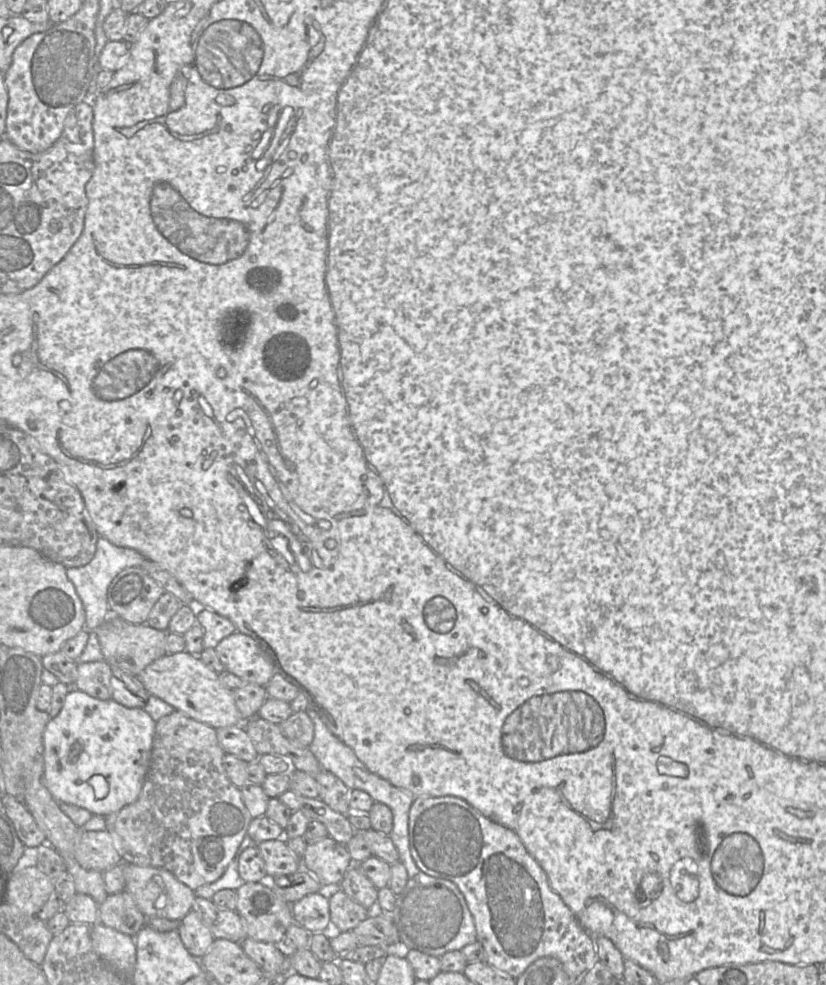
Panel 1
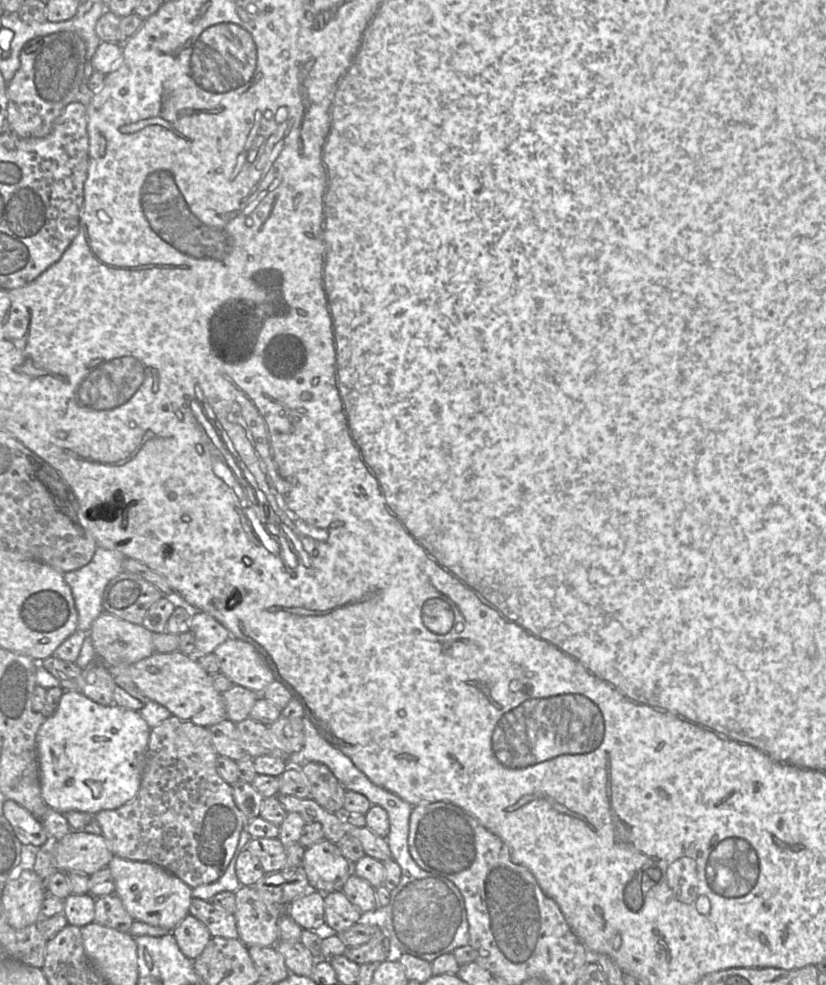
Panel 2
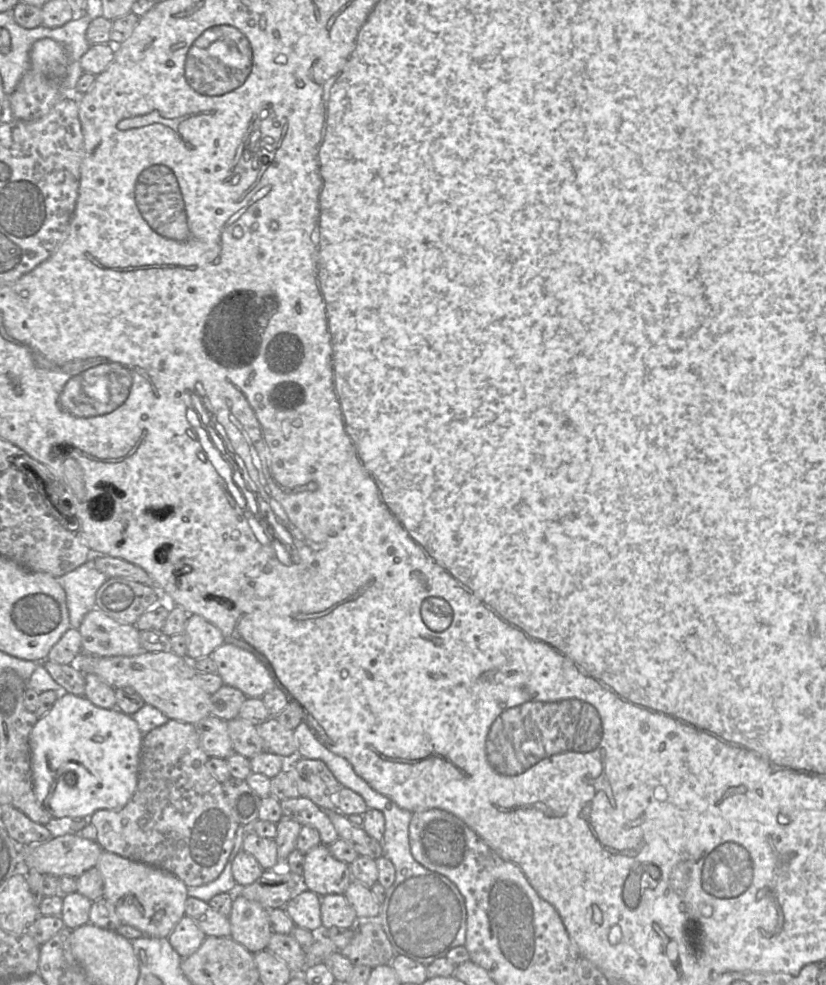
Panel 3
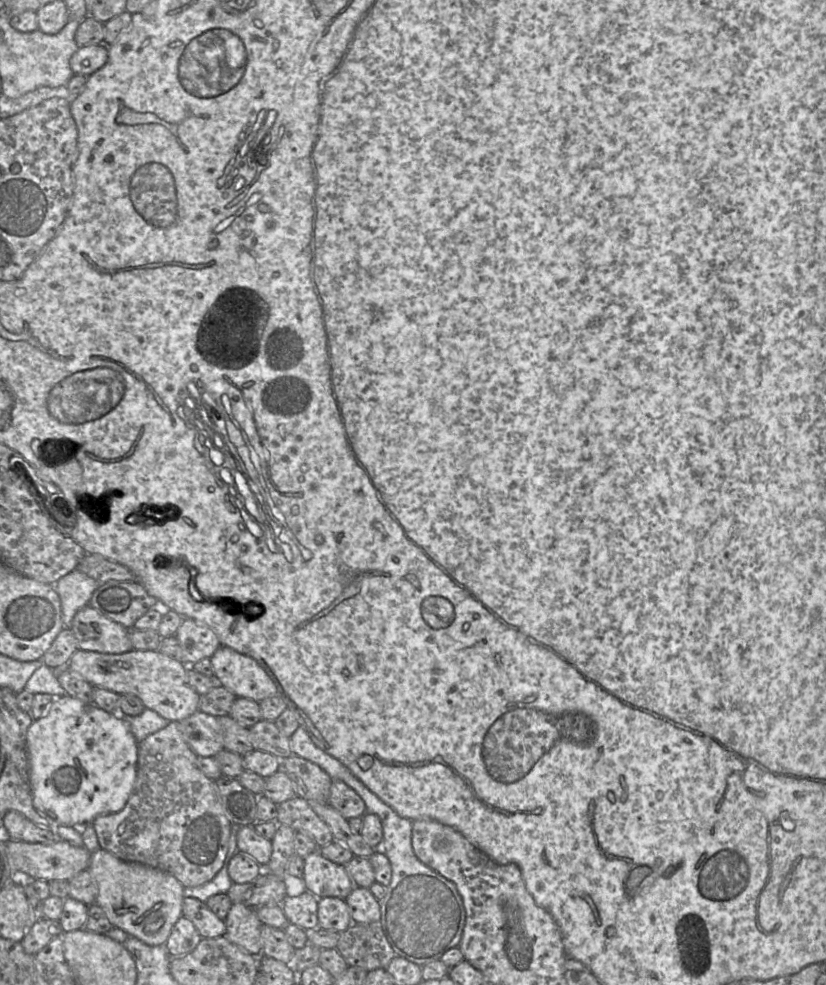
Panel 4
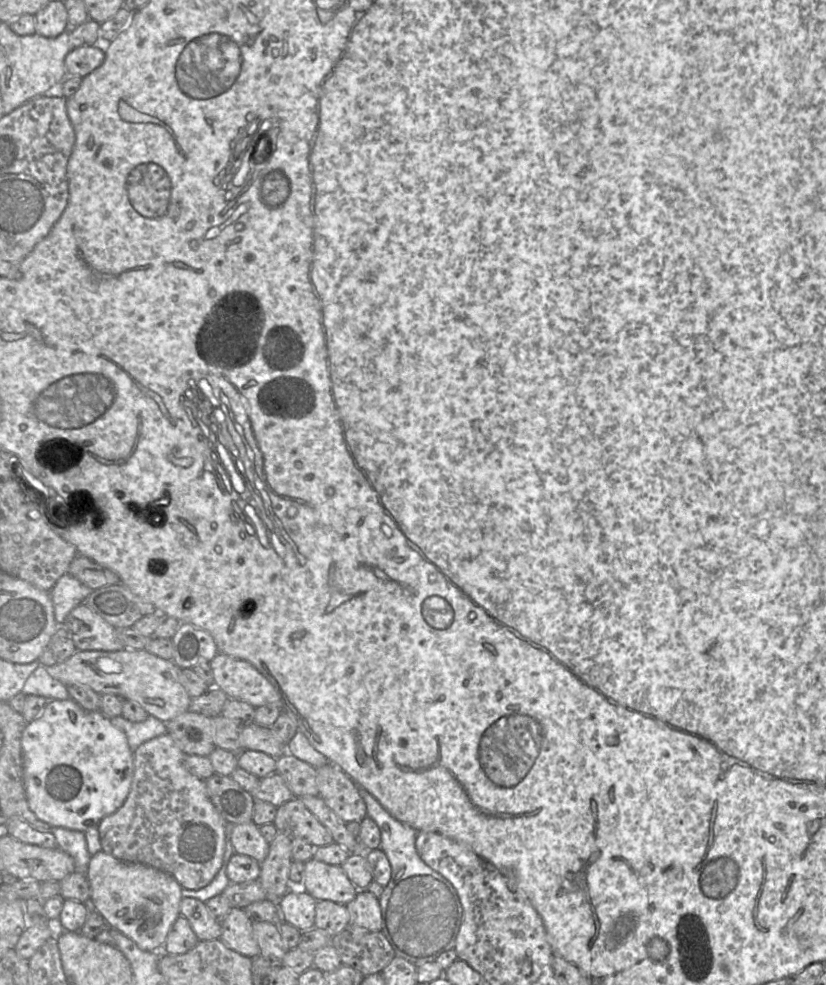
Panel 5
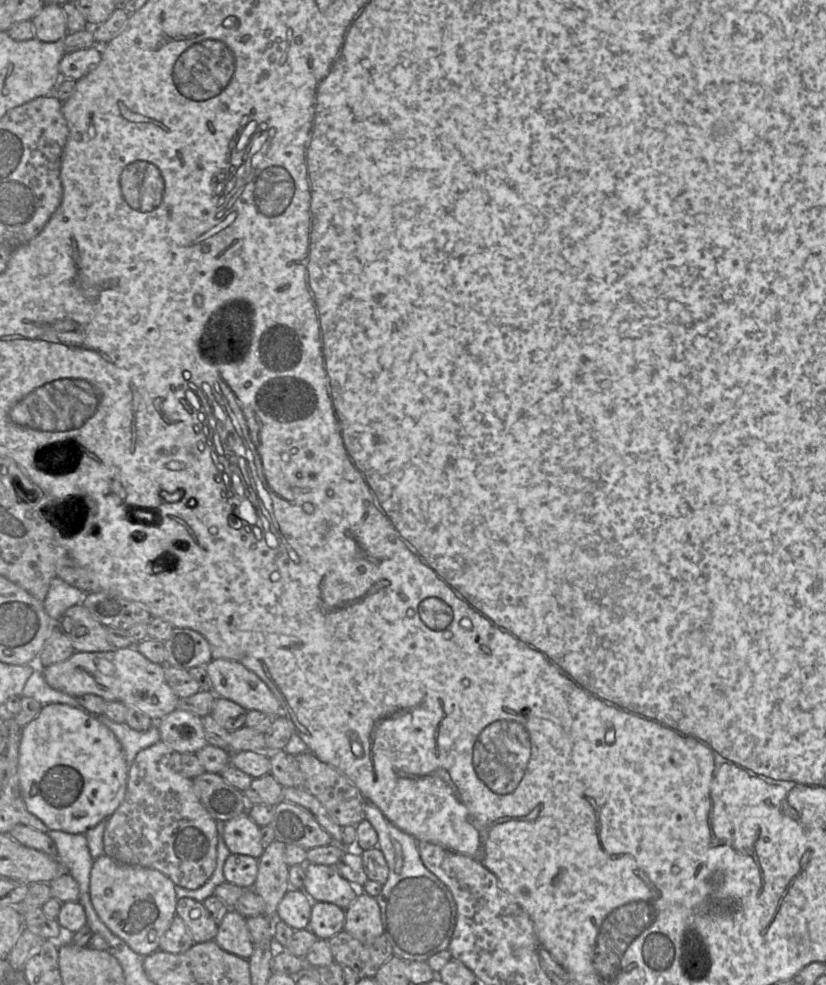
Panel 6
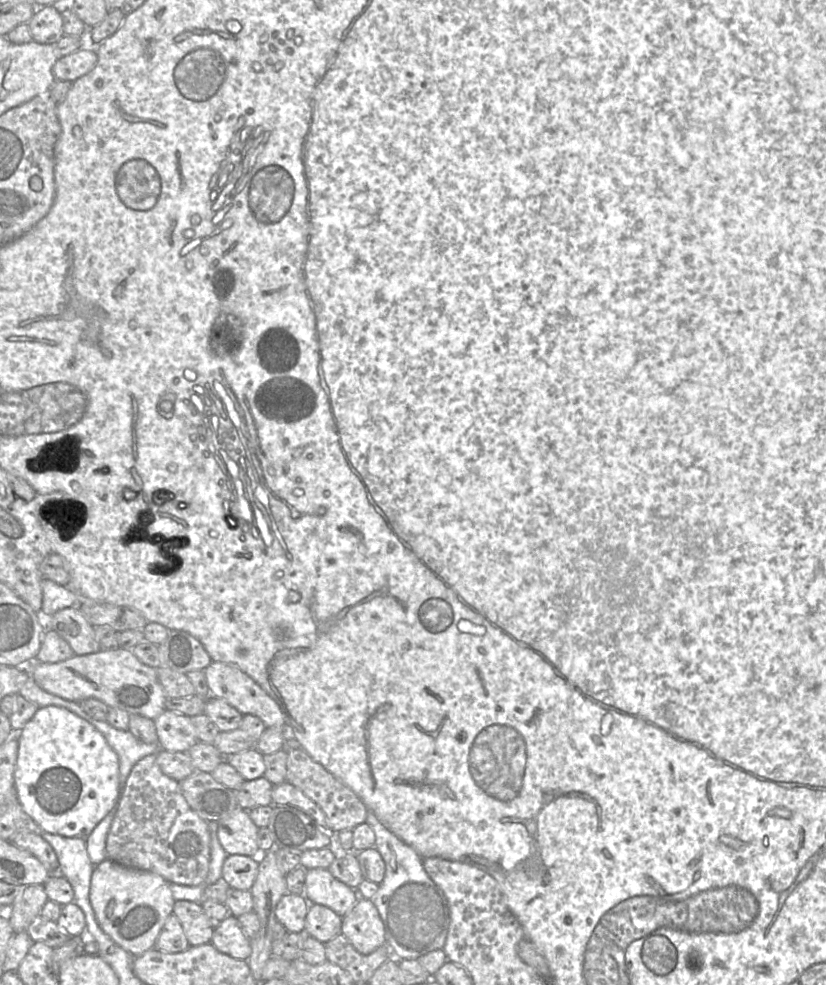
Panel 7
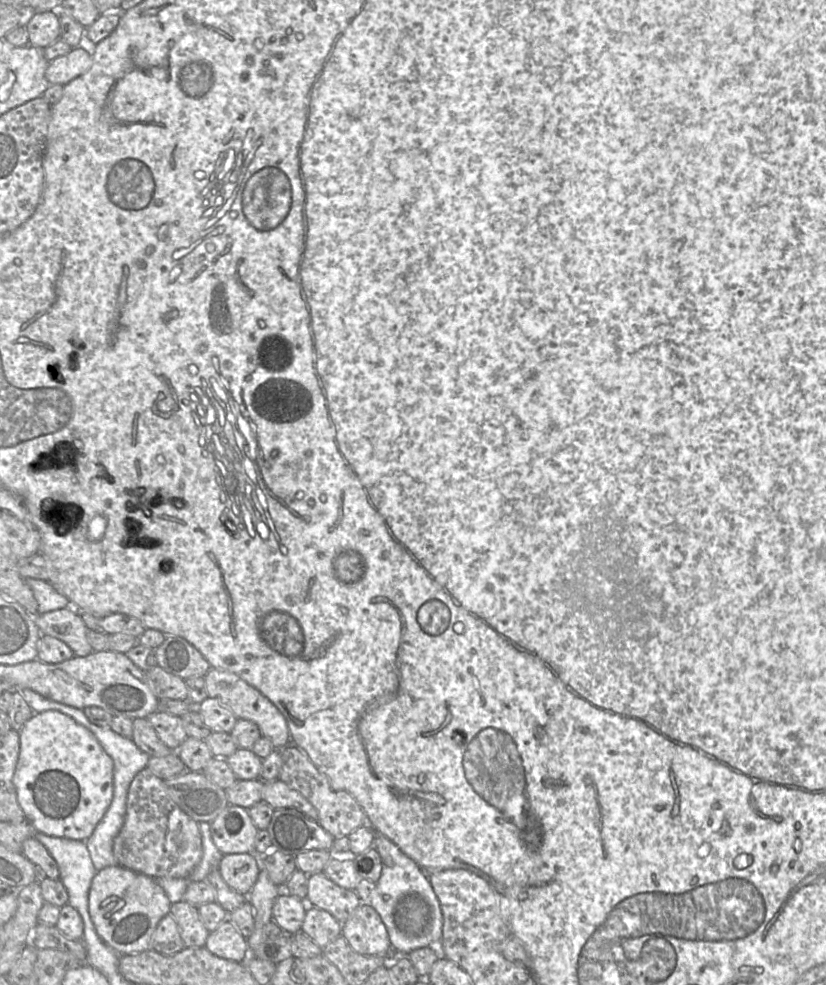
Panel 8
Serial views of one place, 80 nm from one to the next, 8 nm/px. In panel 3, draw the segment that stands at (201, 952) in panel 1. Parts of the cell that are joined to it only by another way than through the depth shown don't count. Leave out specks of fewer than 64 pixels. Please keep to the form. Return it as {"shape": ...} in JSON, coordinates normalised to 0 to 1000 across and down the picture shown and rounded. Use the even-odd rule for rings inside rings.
{"shape":[[[223,929],[202,952],[208,962],[223,974],[236,968],[249,951],[235,934]]]}

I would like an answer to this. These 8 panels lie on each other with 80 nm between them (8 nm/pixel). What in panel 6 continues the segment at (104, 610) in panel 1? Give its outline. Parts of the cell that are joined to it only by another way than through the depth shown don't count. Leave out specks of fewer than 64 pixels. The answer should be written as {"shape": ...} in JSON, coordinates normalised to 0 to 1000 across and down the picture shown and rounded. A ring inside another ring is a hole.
{"shape":[[[67,586],[62,590],[57,605],[52,610],[54,620],[65,631],[82,617],[96,613],[103,603],[102,600]]]}

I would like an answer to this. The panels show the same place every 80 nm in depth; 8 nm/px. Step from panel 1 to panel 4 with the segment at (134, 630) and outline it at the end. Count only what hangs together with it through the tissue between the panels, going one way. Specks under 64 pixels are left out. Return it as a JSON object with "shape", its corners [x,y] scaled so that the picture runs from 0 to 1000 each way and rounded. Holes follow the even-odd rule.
{"shape":[[[108,614],[91,623],[85,639],[97,660],[146,664],[162,659],[154,638]]]}

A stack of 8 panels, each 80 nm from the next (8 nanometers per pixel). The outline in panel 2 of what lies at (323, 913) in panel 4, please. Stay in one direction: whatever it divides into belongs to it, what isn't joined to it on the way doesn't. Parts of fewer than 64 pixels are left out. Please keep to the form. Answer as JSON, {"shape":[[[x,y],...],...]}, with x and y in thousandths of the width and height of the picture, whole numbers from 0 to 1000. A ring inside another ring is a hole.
{"shape":[[[414,904],[391,907],[393,937],[408,947],[433,937],[438,925],[426,918]]]}

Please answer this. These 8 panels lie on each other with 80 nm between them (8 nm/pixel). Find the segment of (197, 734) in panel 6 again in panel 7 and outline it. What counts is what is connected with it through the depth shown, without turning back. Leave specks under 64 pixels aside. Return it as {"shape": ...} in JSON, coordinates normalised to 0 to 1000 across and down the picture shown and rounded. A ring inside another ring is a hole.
{"shape":[[[200,721],[186,730],[195,760],[225,763],[241,751],[231,728]]]}

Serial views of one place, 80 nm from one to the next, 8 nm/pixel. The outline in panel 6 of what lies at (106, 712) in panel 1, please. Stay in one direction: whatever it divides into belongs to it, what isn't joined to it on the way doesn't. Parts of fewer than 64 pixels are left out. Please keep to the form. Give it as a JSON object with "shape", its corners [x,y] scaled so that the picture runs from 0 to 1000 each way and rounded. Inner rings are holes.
{"shape":[[[81,715],[52,716],[47,725],[27,739],[22,788],[31,821],[61,843],[103,847],[137,826],[150,811],[156,776],[138,744],[119,728]]]}

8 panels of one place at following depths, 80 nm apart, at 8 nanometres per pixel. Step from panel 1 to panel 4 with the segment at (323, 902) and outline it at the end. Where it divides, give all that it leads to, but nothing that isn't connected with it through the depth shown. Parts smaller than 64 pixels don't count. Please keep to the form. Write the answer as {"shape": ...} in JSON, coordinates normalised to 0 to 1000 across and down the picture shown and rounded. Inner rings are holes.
{"shape":[[[373,905],[362,910],[346,910],[340,921],[349,934],[369,945],[385,942],[385,912]]]}

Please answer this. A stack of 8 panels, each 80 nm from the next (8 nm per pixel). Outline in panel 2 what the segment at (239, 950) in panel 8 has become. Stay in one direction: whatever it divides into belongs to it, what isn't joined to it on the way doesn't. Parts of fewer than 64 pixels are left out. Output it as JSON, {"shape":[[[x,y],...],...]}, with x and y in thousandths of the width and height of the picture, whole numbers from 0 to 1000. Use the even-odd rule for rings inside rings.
{"shape":[[[308,899],[285,905],[288,953],[299,961],[333,960],[338,955],[337,934],[344,922],[318,911]]]}

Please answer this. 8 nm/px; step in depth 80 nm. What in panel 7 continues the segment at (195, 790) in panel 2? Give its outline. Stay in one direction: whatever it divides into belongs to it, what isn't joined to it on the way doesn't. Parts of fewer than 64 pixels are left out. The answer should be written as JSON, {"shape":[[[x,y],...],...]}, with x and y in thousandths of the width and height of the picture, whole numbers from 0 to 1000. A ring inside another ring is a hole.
{"shape":[[[189,765],[169,771],[156,785],[139,820],[128,852],[130,871],[151,880],[186,885],[205,895],[238,899],[252,888],[254,855],[252,834],[230,820],[220,806],[217,793],[195,783]]]}

